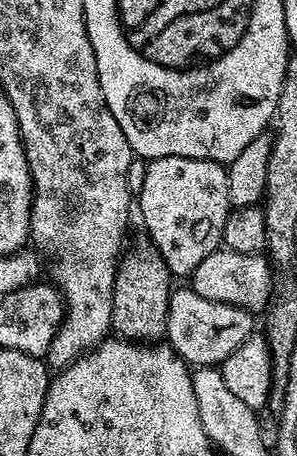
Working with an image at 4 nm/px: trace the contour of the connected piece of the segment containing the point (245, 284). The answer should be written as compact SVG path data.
M221 247L206 255L202 263L198 263L190 278L190 288L202 299L210 299L214 303L236 305L239 309L249 311L263 311L272 300L274 269L267 256L260 253L239 253Z

